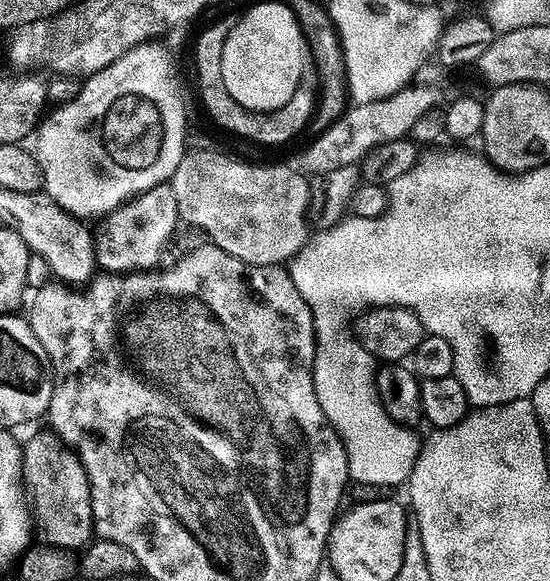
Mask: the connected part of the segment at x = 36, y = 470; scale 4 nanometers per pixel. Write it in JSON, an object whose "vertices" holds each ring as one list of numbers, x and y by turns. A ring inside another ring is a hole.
{"vertices":[[36,433,28,442,23,442,20,479,35,528,44,532,43,544,63,551,80,551,93,540,88,476,75,453,57,433]]}

